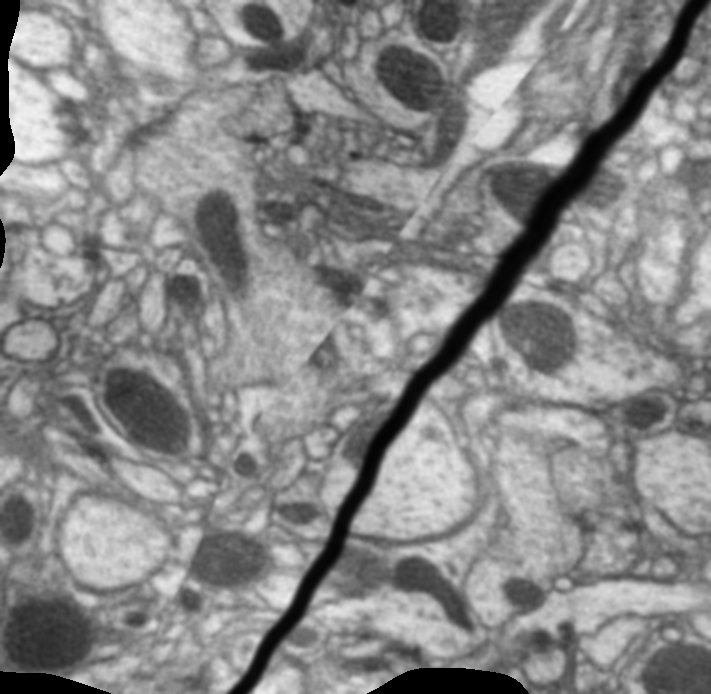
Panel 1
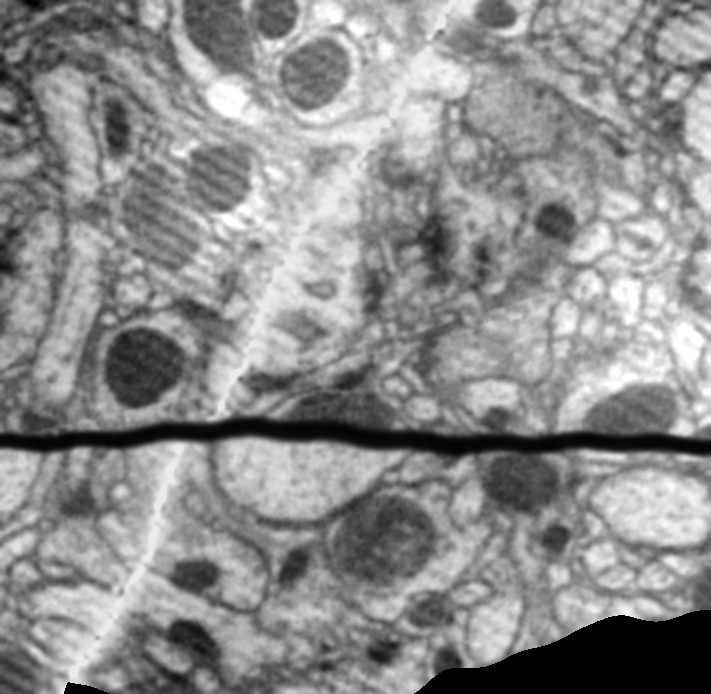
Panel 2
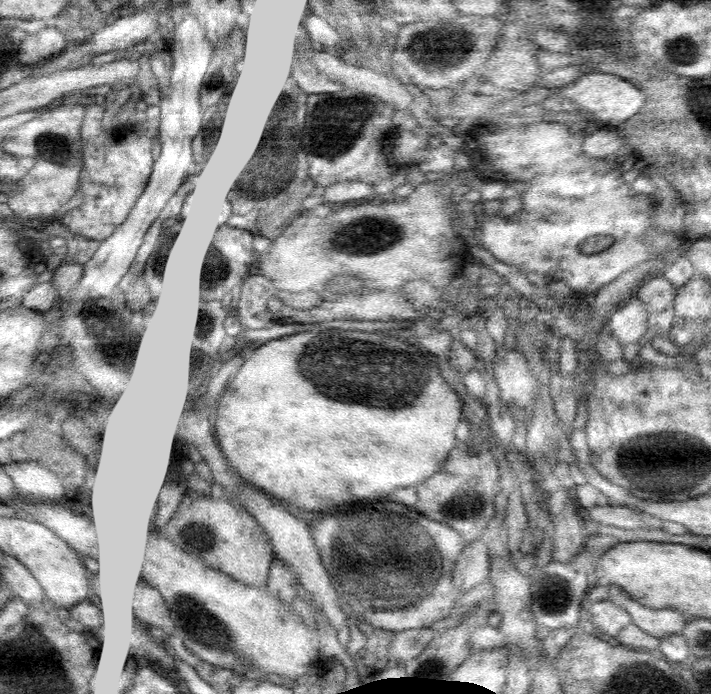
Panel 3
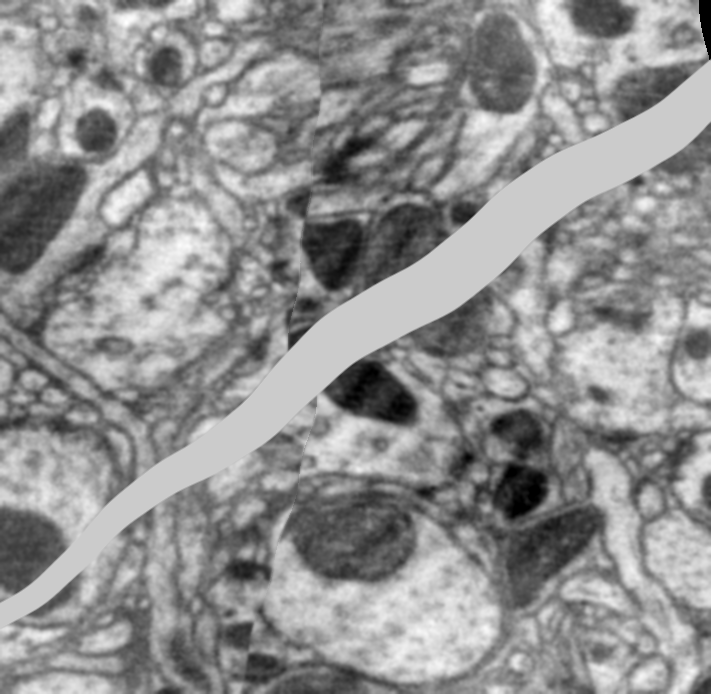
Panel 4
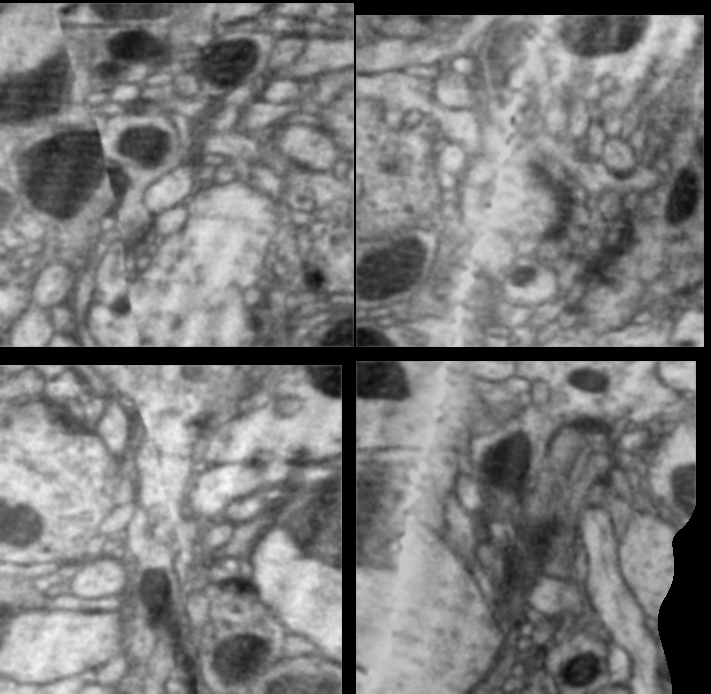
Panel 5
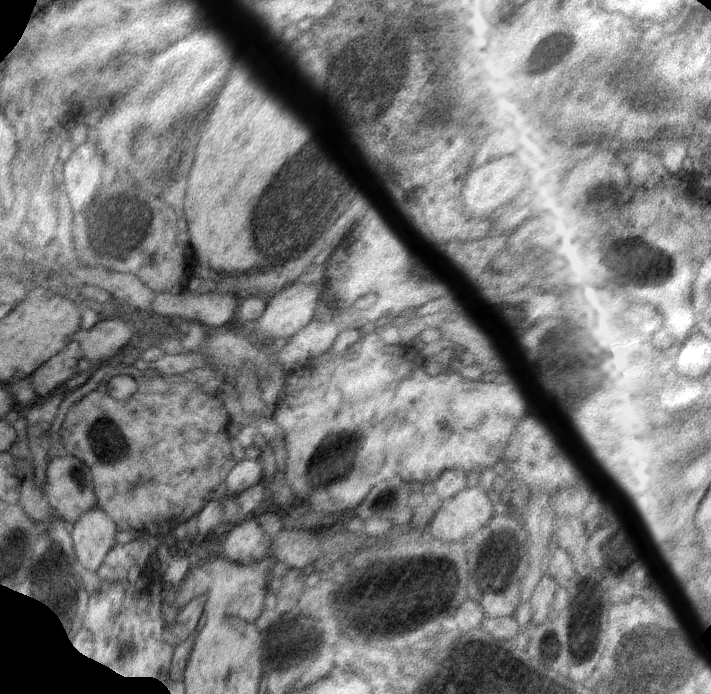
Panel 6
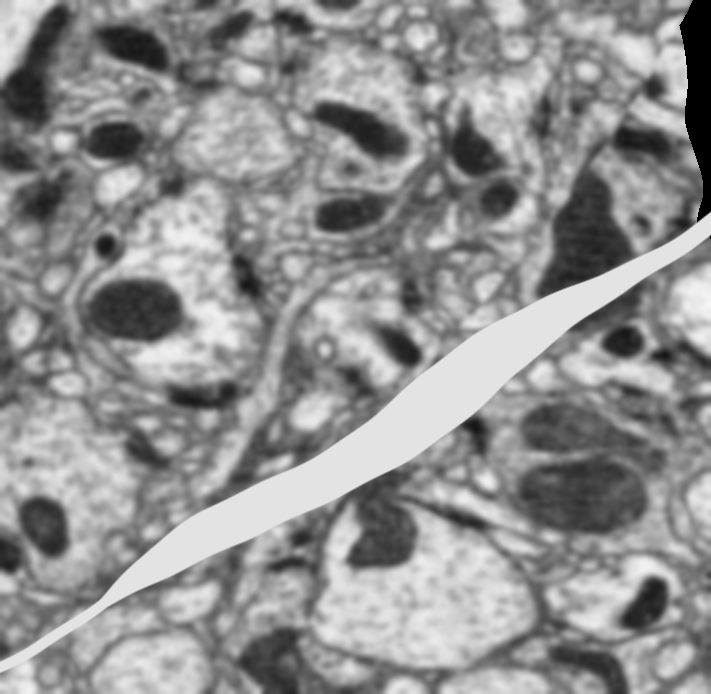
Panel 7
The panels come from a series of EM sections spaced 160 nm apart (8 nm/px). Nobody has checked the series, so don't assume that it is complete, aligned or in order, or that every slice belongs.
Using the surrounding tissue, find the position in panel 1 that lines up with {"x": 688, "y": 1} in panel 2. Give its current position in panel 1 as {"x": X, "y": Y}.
{"x": 41, "y": 0}

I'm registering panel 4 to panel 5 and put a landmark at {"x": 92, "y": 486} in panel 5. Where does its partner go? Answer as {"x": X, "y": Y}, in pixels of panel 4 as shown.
{"x": 97, "y": 487}

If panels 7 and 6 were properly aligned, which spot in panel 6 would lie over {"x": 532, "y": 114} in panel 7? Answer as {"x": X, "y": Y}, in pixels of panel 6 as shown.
{"x": 696, "y": 195}

